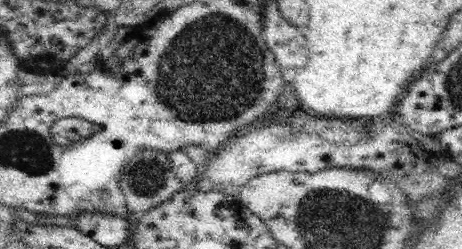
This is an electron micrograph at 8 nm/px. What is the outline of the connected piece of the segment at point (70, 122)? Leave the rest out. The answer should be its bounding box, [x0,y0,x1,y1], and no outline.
[50,117,97,148]

